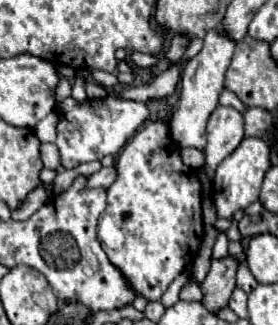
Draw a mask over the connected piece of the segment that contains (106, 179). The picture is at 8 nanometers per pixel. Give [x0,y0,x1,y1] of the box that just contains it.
[87,166,115,190]

